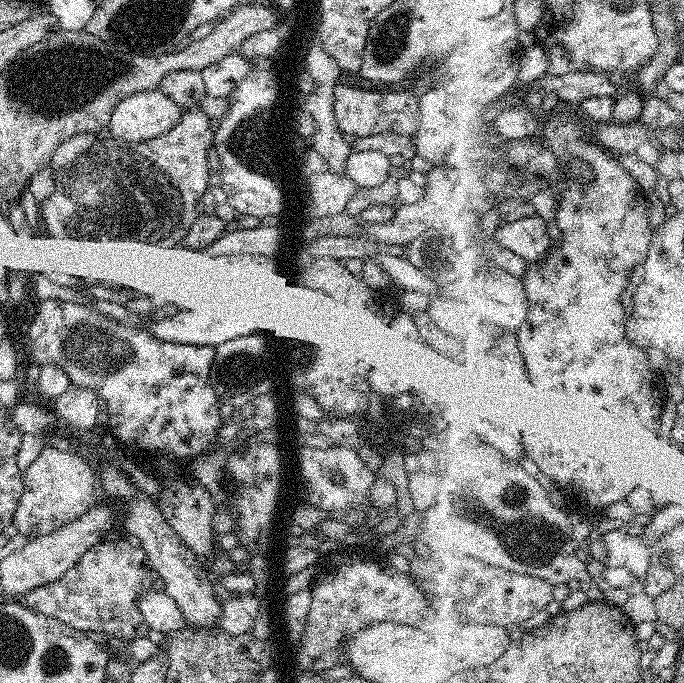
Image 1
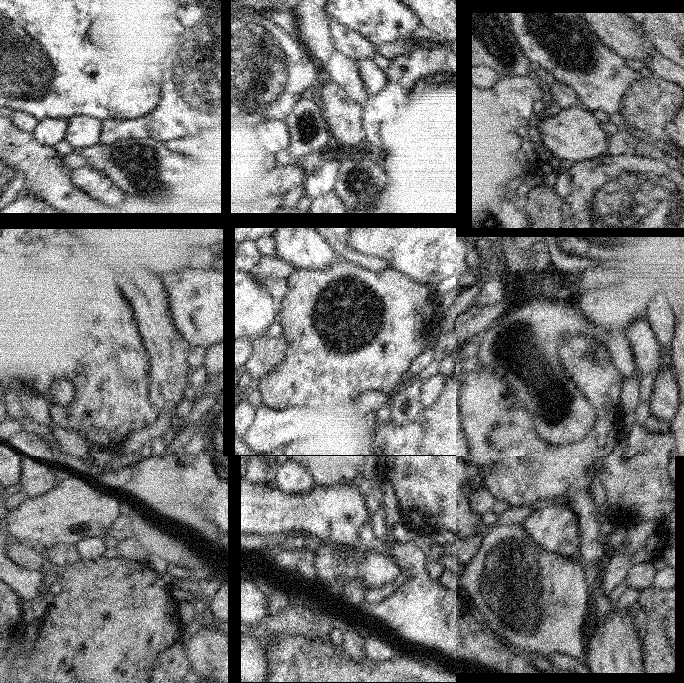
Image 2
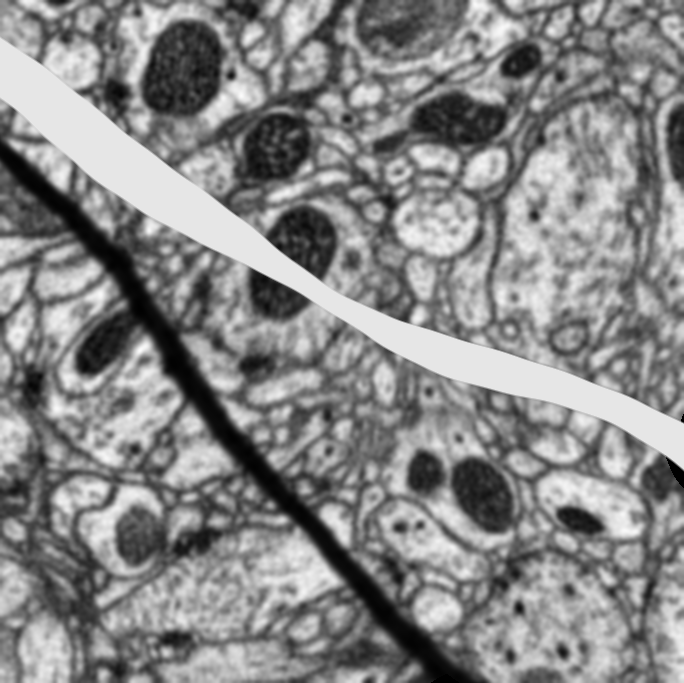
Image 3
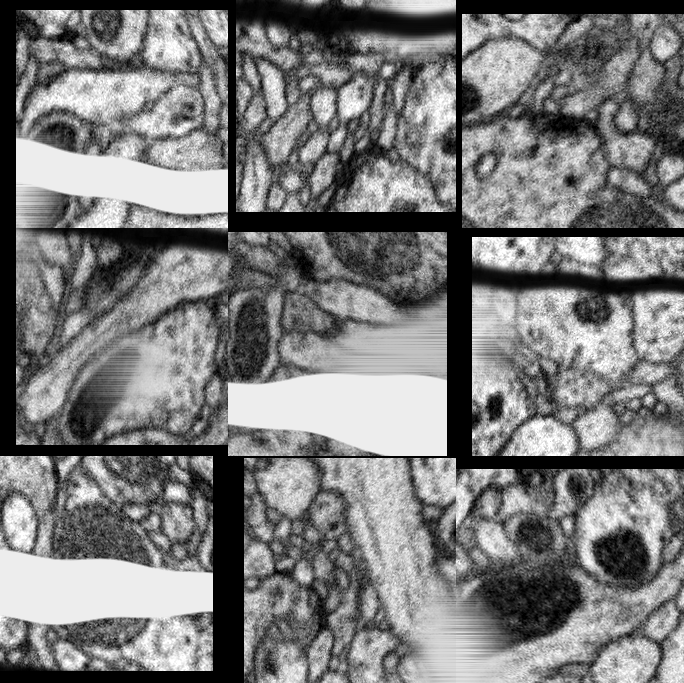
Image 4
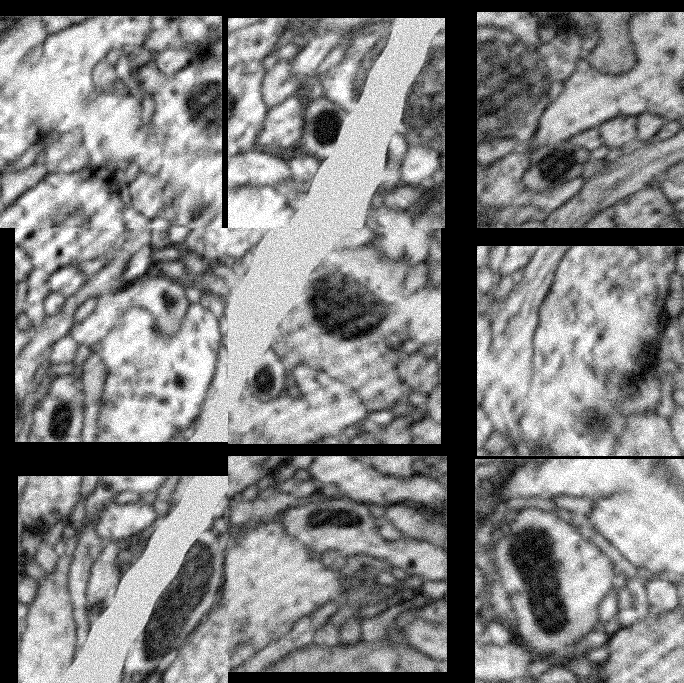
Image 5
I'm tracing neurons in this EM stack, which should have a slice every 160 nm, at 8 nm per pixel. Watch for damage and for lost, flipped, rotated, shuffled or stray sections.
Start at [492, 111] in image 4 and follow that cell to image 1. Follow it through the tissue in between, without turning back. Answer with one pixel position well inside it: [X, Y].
[412, 31]

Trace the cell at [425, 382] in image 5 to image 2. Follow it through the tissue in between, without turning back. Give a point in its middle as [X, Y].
[266, 353]

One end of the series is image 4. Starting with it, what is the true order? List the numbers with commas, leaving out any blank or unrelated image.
4, 1, 3, 2, 5

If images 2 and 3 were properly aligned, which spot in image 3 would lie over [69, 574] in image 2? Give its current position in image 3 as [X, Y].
[588, 568]

